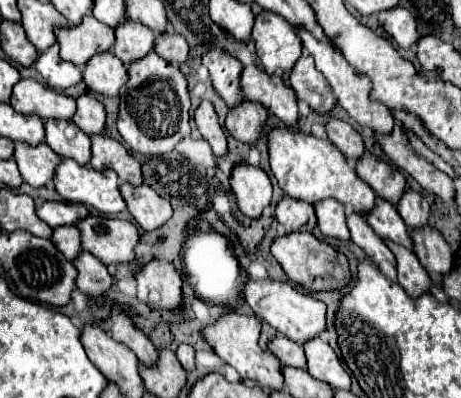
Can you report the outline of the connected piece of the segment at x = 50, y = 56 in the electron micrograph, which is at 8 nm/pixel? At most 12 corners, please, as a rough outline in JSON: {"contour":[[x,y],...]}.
{"contour":[[58,44],[34,66],[46,84],[66,92],[84,82],[82,70],[60,58]]}

